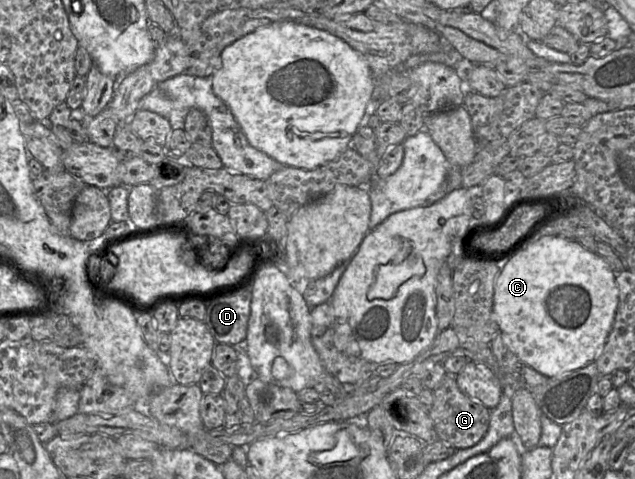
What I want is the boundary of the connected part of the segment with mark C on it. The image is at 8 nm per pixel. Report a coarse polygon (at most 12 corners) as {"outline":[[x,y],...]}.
{"outline":[[577,241],[508,256],[492,313],[547,378],[590,364],[619,301]]}

